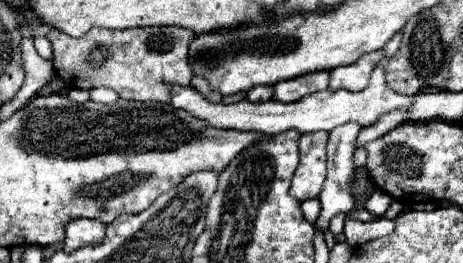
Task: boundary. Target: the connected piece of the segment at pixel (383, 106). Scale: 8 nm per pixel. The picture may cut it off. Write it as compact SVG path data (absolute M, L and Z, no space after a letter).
M376 67L370 77L370 85L364 91L352 93L346 89L338 91L320 91L312 93L300 101L294 103L280 103L280 101L266 101L266 103L252 103L248 99L226 105L226 103L210 103L200 91L196 91L192 85L172 85L172 105L178 109L188 111L196 119L202 119L218 129L236 129L236 131L254 131L264 135L282 133L288 129L296 129L300 133L316 133L316 131L332 131L338 125L344 125L348 121L356 121L360 125L370 125L376 121L382 113L388 113L392 109L406 109L412 103L412 97L394 93L384 83L384 69Z

